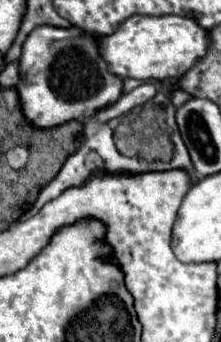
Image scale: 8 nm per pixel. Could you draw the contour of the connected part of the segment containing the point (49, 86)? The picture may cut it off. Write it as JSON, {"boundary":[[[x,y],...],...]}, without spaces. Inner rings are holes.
{"boundary":[[[38,26],[24,46],[20,64],[18,94],[22,112],[38,128],[52,128],[74,118],[94,116],[98,110],[112,106],[122,96],[122,78],[112,74],[102,58],[98,40],[76,26]]]}

